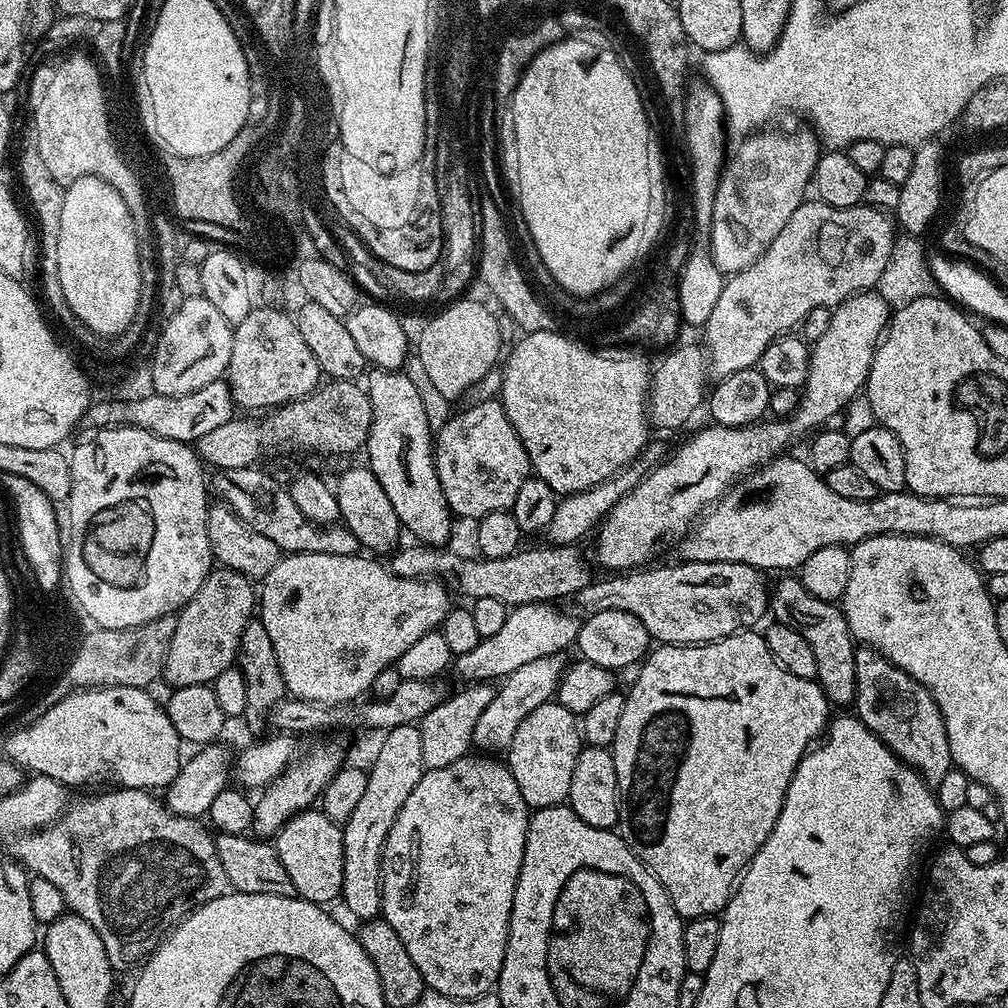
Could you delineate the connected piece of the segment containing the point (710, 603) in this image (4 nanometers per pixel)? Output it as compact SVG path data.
M684 560L683 562L679 562L680 564L672 564L669 568L652 568L656 566L648 566L643 570L629 570L623 574L608 574L605 575L605 580L600 580L600 578L593 579L592 583L587 584L586 588L588 590L588 617L593 616L594 614L602 614L602 610L622 610L626 614L634 614L634 618L638 618L638 622L642 622L642 626L646 626L646 630L648 631L649 637L657 645L662 644L683 644L685 646L695 646L697 644L709 644L712 640L721 640L722 638L726 638L730 634L734 634L735 632L742 632L748 629L751 629L753 626L756 626L756 623L759 622L760 619L763 618L764 612L769 611L770 608L770 584L769 581L764 581L765 573L761 571L761 569L755 568L754 566L750 566L749 564L739 564L738 562L694 562L693 560Z

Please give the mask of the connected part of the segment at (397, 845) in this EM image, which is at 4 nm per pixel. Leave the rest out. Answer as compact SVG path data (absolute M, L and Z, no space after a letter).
M469 754L458 758L458 762L450 762L450 766L430 768L424 777L410 790L410 798L398 810L398 818L394 818L394 826L390 826L390 834L384 843L384 857L380 860L380 910L382 919L396 931L402 946L406 946L406 954L414 962L414 966L424 978L425 985L441 996L451 996L458 1000L474 1000L483 996L488 988L500 979L500 967L504 961L504 951L508 945L508 923L512 917L512 903L516 893L516 883L520 877L522 854L526 846L528 833L528 817L530 809L522 798L522 790L518 790L518 782L514 782L514 774L507 763L487 760L487 755Z

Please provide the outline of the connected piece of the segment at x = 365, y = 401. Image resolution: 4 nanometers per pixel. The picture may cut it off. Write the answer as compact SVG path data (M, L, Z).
M329 379L308 396L292 400L289 404L281 404L280 407L257 416L260 416L257 420L233 418L210 430L210 434L202 434L202 438L194 444L197 456L209 469L234 470L259 465L264 455L272 456L275 452L317 452L320 456L344 456L347 452L356 451L359 453L368 440L372 407L367 391L357 381Z

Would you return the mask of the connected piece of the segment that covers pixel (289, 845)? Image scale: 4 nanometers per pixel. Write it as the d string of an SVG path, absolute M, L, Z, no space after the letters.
M305 810L296 816L291 816L283 824L280 831L274 837L274 847L286 874L290 878L295 895L302 900L308 900L311 904L328 906L332 899L340 896L342 888L342 870L344 869L344 829L335 824L328 817L327 811Z

